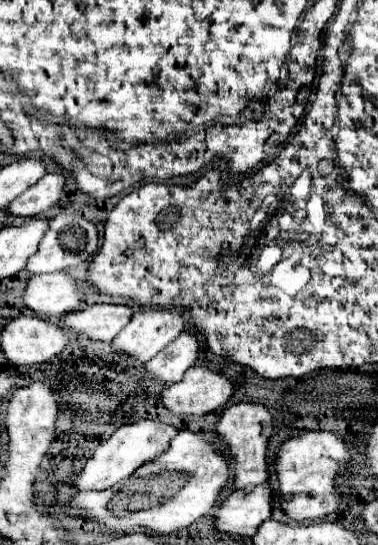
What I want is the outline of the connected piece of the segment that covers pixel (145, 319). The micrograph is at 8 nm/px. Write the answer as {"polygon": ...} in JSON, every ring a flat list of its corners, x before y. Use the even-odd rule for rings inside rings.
{"polygon":[[138,308,120,336,112,340,112,350,126,354,140,362,148,362,156,352,166,348,170,340,180,336,184,318,180,310,164,308]]}

